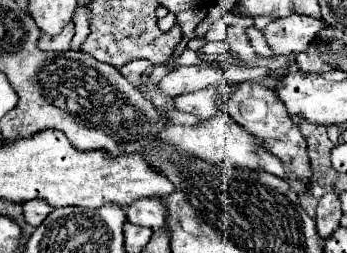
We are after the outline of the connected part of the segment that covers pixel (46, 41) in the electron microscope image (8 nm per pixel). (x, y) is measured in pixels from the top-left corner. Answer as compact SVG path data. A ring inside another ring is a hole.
M70 22L70 26L64 26L64 30L58 36L48 36L42 34L38 40L38 48L40 50L52 50L52 52L64 52L70 50L70 40L74 36L74 26Z

